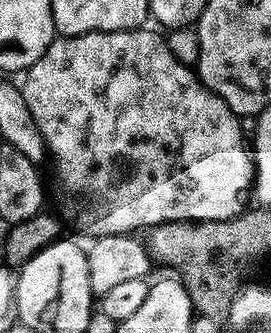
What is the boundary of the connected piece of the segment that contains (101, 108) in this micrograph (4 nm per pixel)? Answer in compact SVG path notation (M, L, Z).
M144 27L141 29L126 29L125 31L109 31L108 33L86 33L85 35L77 35L76 37L59 37L51 42L51 46L45 51L45 55L41 55L41 59L37 59L37 63L33 63L31 68L26 70L24 81L21 81L21 88L25 95L25 103L29 103L29 111L33 115L33 119L37 123L37 127L43 136L43 144L46 152L49 154L49 161L55 164L55 173L59 176L59 185L63 188L63 193L67 196L67 213L75 220L75 225L83 233L88 233L88 238L94 239L96 237L108 237L109 235L117 235L118 233L125 233L128 235L134 234L135 229L146 231L152 225L164 225L170 221L232 221L238 217L240 213L248 208L247 193L252 192L253 182L255 180L255 162L253 160L252 150L243 142L243 129L240 118L222 101L216 93L212 93L198 76L188 66L183 65L173 55L173 51L169 51L167 46L167 38L162 32L154 33L151 27Z

